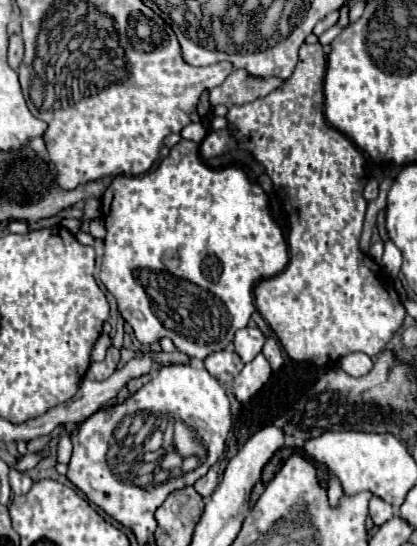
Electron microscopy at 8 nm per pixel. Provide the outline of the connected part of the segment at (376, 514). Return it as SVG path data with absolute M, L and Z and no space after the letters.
M376 496L370 500L370 518L374 520L376 526L382 526L392 516L394 516L394 508L388 502L384 502L382 498L376 498Z

